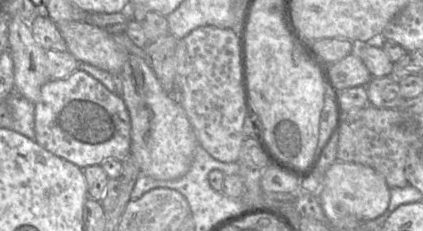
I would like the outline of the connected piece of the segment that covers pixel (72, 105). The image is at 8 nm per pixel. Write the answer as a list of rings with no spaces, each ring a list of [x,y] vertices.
[[[82,70],[64,79],[50,80],[41,87],[40,100],[34,105],[34,130],[35,141],[41,147],[83,170],[108,158],[122,162],[131,155],[131,122],[124,100]]]

